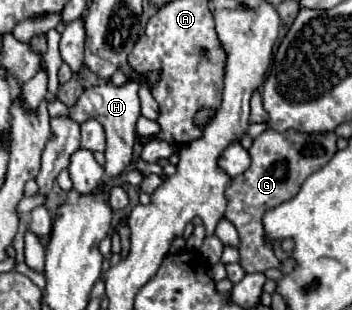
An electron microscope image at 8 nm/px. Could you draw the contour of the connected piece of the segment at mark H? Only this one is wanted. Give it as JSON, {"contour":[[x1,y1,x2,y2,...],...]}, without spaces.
{"contour":[[128,81,122,87,114,87,112,83,102,85,102,87,90,87,86,89,78,103,74,107,66,107,60,99,48,99,48,113,50,117,56,115,68,115,72,117,76,123,82,123,86,119,96,119,102,123,104,131,106,131,106,165,104,171,110,177,116,177,120,173,124,173,124,169,128,167,128,163,132,161,132,147,136,141,136,121,140,117,140,99,138,99,138,81]]}

